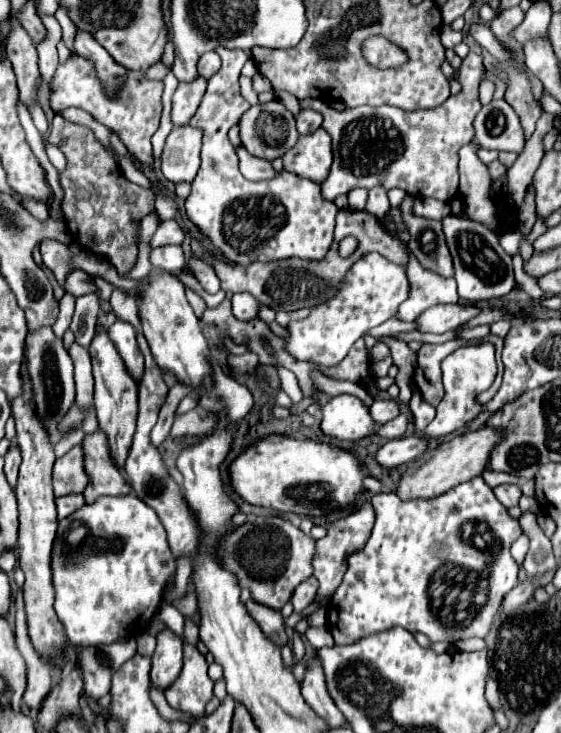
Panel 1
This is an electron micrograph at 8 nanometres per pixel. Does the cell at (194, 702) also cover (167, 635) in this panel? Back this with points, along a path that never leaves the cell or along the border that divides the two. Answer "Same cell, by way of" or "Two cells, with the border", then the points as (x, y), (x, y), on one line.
Two cells, with the border (163, 691), (167, 687), (169, 687), (169, 685), (173, 683), (175, 679), (177, 679), (179, 673), (181, 672), (184, 655), (184, 642)

